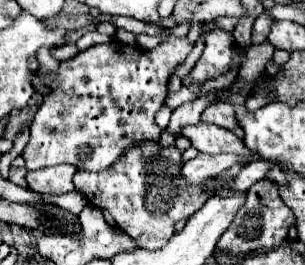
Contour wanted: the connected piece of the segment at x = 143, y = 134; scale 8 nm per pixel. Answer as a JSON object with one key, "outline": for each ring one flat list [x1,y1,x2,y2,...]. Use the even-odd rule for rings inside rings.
{"outline":[[186,37,160,43,152,51,146,51,146,49,138,51,132,45,112,41,104,45,92,45,86,51,80,51,76,57,68,61,60,61,56,75,38,73,40,83,46,85,50,93,44,97,32,121,30,141,22,151,26,169,34,171,34,169,50,167,50,165,68,163,84,171,104,171,112,163,116,163,116,159,128,147,142,141,160,141,162,129,156,125,154,115,164,105,166,93,168,93,168,79,174,75,174,69,188,57,190,51,192,51,192,45,188,43]]}

